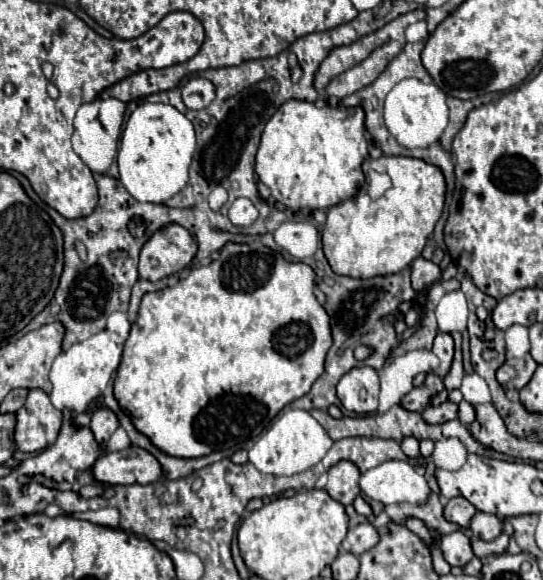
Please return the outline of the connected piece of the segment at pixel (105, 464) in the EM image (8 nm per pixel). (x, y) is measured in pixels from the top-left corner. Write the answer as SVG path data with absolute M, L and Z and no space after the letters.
M130 447L124 451L104 453L92 467L94 477L110 485L150 485L164 477L158 459L142 447Z

